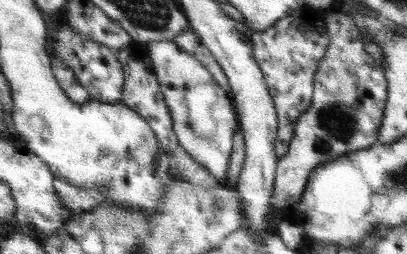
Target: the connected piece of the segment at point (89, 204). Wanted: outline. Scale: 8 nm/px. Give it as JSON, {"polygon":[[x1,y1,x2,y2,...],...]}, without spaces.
{"polygon":[[55,178,54,185,60,202,72,212,72,215,84,213,106,201,106,196,100,188,80,188,70,184,66,178]]}

